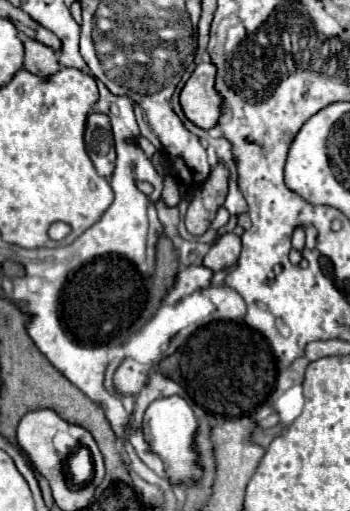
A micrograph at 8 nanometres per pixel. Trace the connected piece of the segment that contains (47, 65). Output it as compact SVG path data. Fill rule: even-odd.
M25 38L23 44L25 44L25 62L23 62L25 70L37 76L51 76L61 70L55 50L31 38Z

